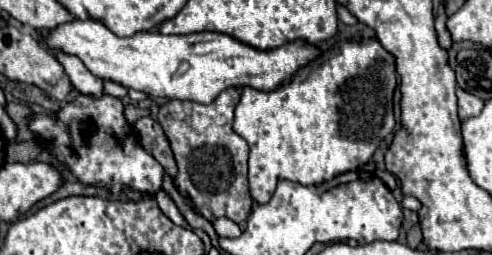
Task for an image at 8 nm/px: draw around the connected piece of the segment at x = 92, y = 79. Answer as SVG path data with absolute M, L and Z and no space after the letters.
M54 52L54 56L58 58L58 62L64 66L66 74L70 76L74 88L82 94L88 94L88 96L94 96L94 98L102 98L104 92L102 92L102 84L104 80L90 74L86 70L86 66L76 58L76 56L66 56L64 52Z

